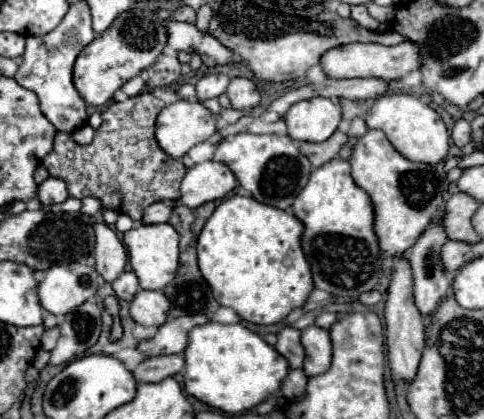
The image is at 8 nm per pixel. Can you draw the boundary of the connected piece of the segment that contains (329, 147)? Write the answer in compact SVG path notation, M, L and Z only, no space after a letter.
M337 130L337 132L335 132L329 140L325 140L325 142L319 142L319 144L301 142L299 148L301 148L301 152L311 160L313 168L317 168L317 166L323 166L325 162L337 158L337 156L339 156L339 150L347 144L347 140L349 140L349 136L343 134L341 130Z

